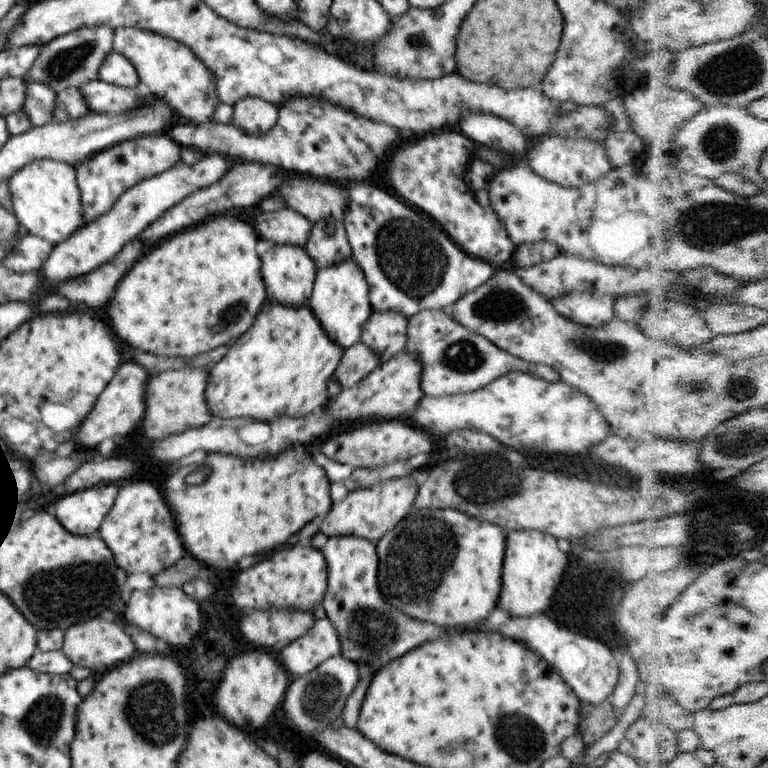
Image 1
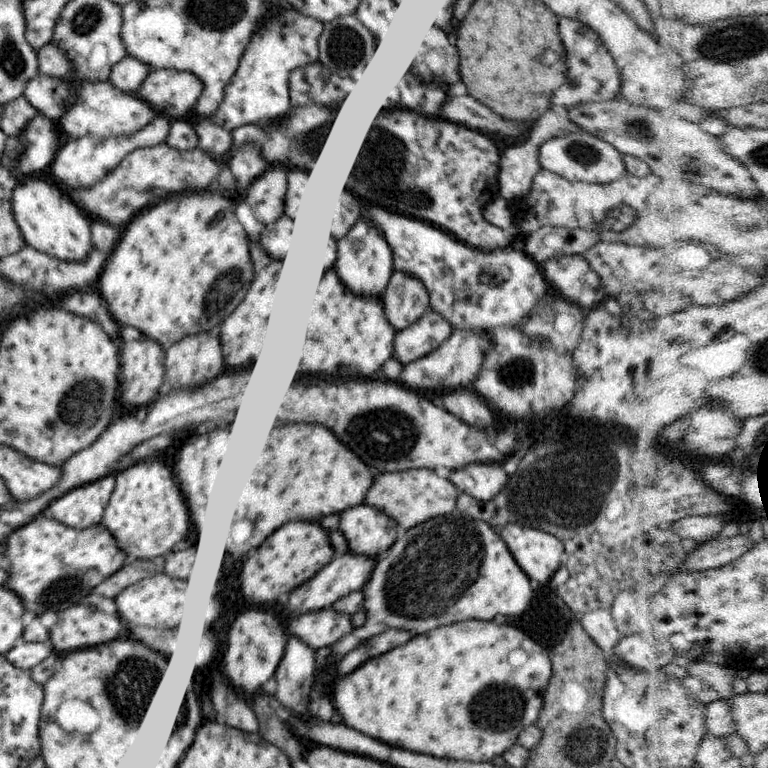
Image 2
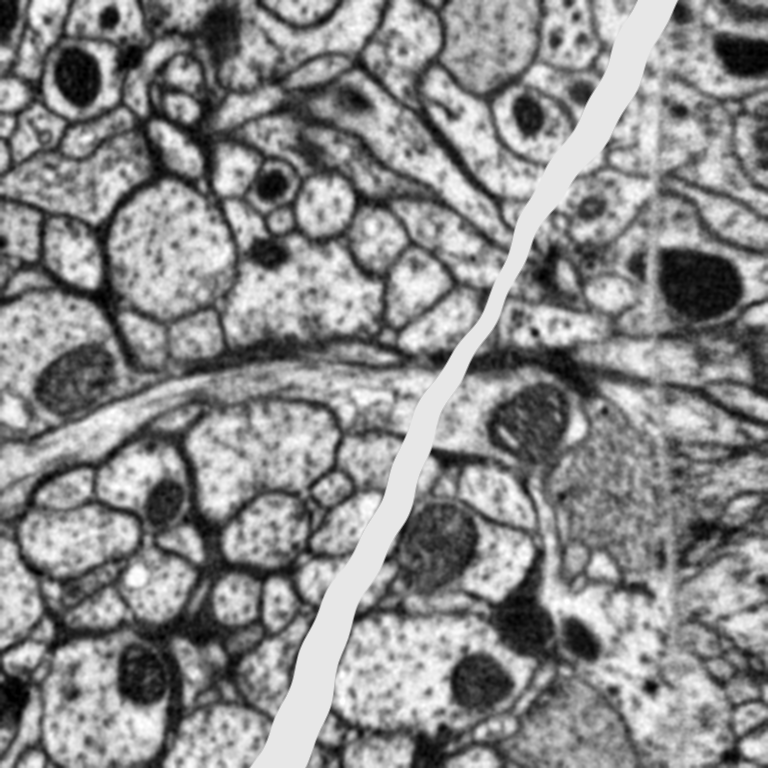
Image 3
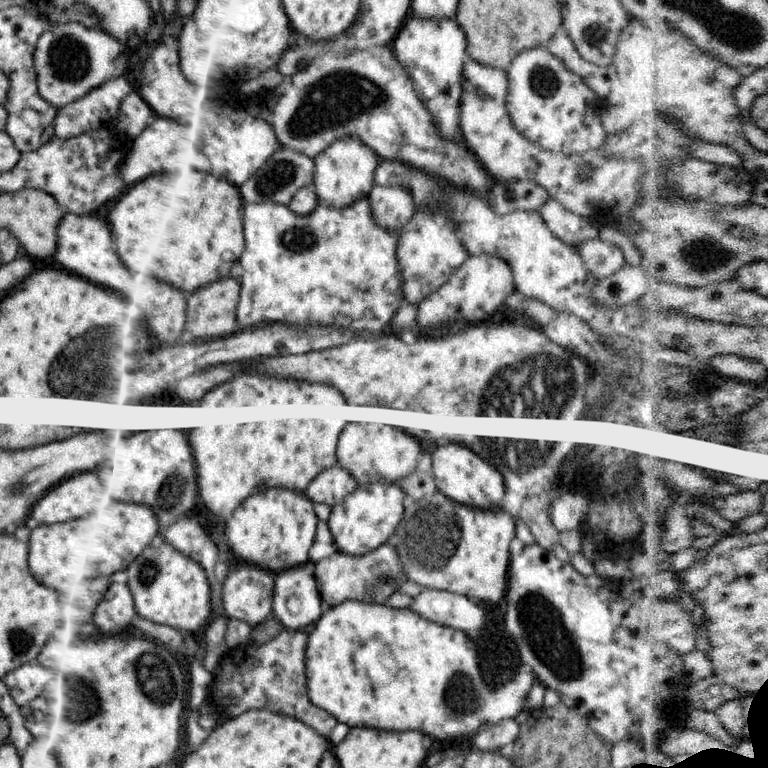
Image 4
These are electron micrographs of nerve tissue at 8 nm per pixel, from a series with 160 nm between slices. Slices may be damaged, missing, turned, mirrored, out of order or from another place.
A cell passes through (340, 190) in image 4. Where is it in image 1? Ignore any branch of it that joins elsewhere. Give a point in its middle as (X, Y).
(342, 296)

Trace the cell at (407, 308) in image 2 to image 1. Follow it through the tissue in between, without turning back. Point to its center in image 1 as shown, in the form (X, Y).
(387, 332)

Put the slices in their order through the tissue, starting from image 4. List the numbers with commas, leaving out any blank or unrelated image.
4, 3, 2, 1

